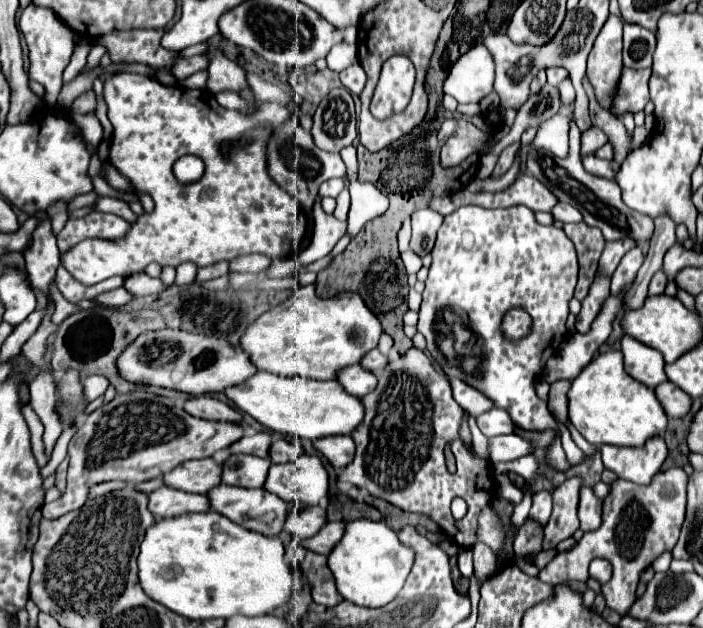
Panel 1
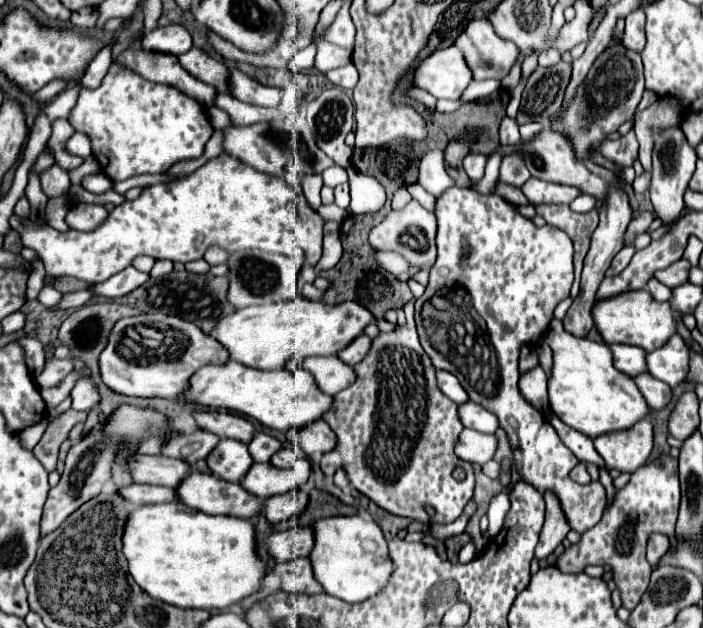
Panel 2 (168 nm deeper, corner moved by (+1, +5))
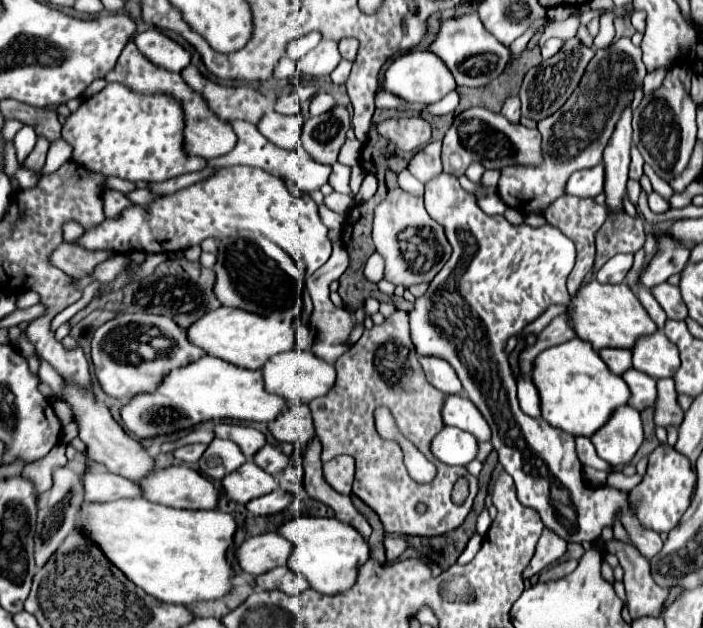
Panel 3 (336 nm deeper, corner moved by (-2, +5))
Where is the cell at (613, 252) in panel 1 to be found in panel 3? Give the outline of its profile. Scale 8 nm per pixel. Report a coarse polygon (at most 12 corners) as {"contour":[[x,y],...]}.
{"contour":[[650,193],[648,205],[654,213],[666,213],[670,209],[664,197]]}

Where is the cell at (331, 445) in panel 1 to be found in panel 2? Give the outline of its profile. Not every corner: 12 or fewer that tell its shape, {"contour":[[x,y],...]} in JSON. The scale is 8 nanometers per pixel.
{"contour":[[323,419],[289,437],[309,459],[335,447],[335,433]]}

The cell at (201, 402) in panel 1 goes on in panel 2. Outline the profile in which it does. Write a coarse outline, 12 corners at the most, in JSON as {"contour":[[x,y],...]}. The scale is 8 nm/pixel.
{"contour":[[193,411],[197,427],[249,443],[255,427],[229,411]]}

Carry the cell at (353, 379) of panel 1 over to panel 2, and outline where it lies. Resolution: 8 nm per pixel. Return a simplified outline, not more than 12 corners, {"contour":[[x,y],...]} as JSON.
{"contour":[[311,357],[303,369],[321,391],[337,395],[355,383],[355,369],[337,357]]}

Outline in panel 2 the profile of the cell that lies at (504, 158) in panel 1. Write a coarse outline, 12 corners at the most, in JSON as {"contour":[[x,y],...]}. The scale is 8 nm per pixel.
{"contour":[[503,119],[499,135],[501,145],[521,141],[515,119]]}

